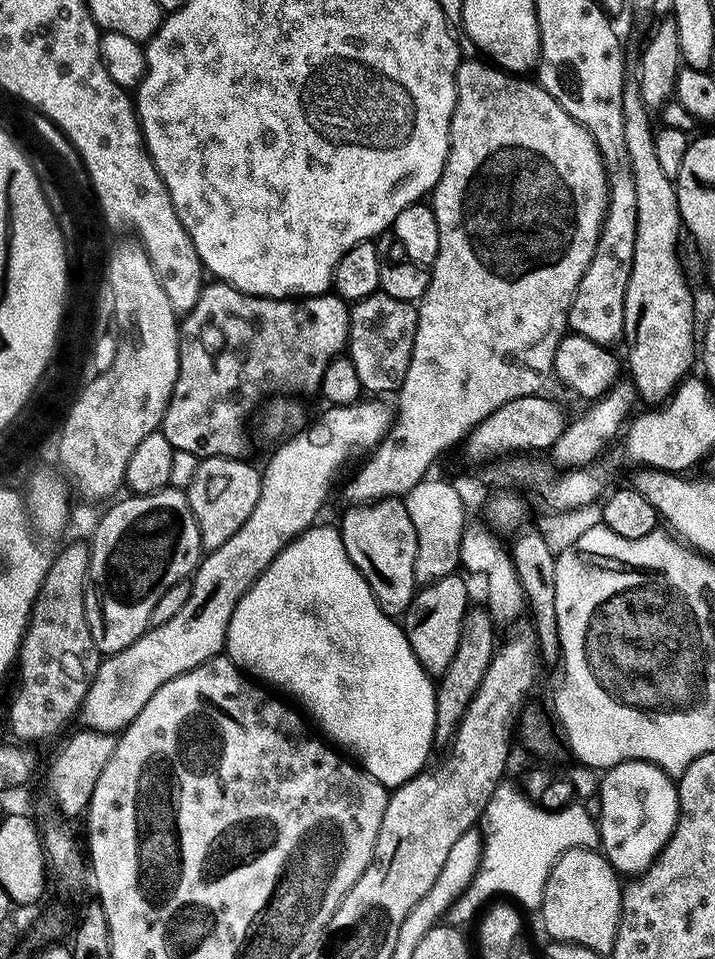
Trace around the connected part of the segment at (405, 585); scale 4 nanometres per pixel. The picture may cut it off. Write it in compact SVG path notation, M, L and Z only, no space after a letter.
M389 498L373 500L370 504L361 504L347 509L349 512L338 521L340 537L346 546L346 554L350 562L366 578L378 606L387 616L403 617L404 611L410 606L412 597L418 591L418 581L414 578L414 558L416 557L416 535L410 522L410 514L406 510L403 499Z

